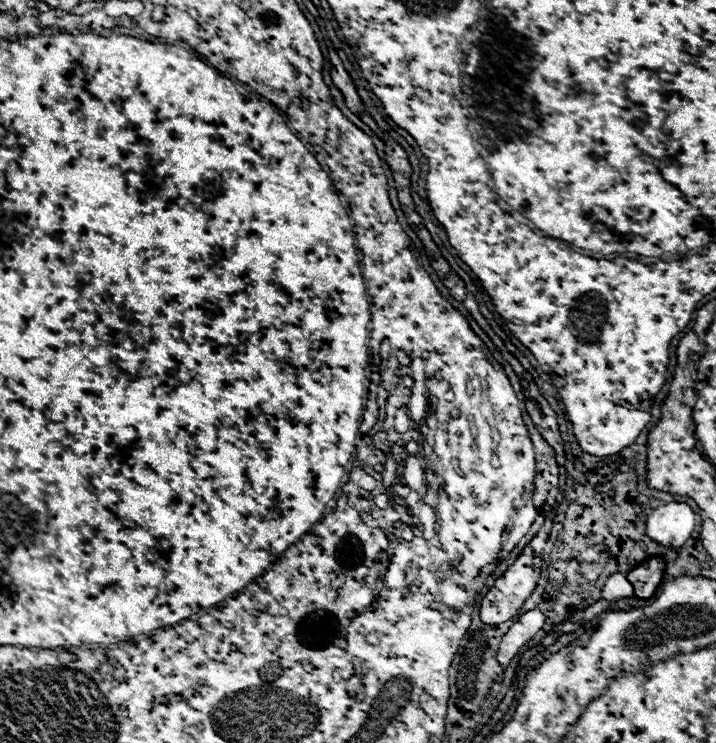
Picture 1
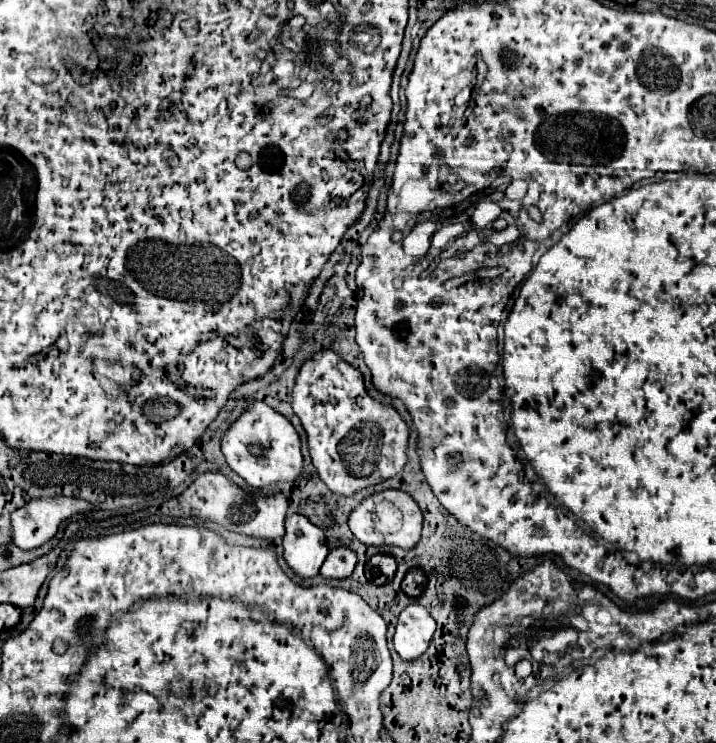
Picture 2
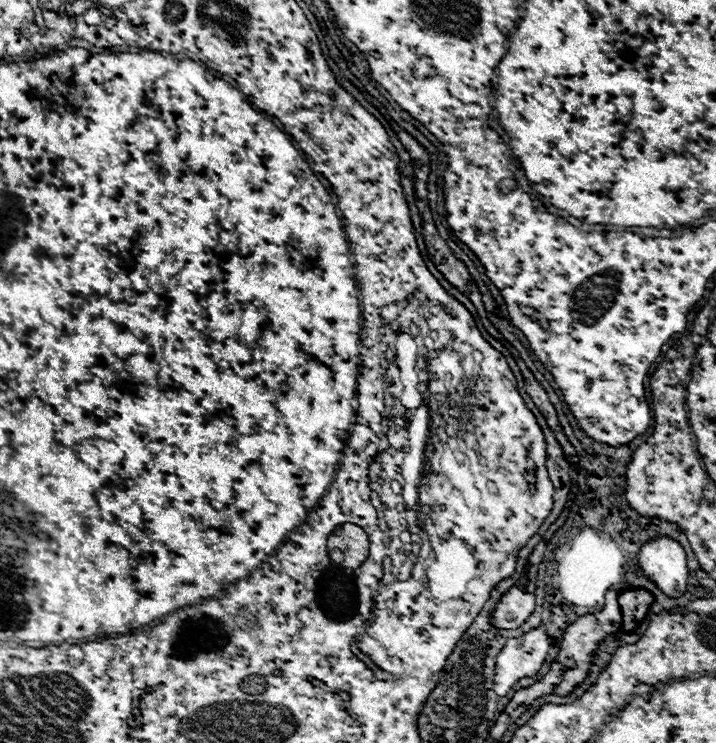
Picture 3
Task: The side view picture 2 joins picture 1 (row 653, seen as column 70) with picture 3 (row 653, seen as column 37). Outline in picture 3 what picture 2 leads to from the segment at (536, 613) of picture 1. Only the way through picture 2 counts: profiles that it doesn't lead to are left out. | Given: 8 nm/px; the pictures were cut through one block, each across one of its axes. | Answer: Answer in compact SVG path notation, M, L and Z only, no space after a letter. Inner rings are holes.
M534 628L520 638L508 640L496 658L494 692L502 698L522 678L534 678L540 674L548 656L548 640L542 628Z

